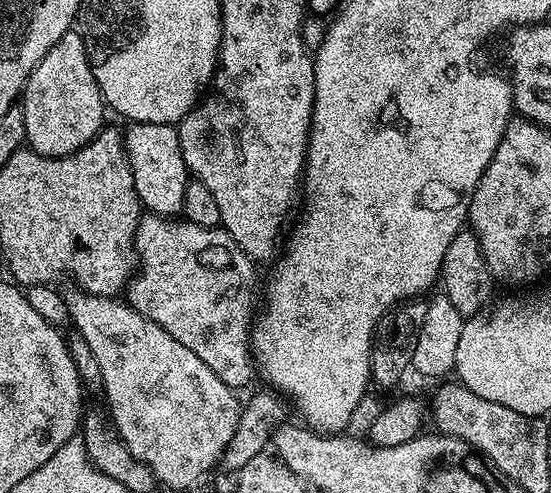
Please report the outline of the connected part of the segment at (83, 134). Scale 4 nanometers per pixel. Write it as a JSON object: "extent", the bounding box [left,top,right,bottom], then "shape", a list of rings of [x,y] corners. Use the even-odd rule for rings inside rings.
{"extent":[23,29,107,157],"shape":[[[71,29],[35,65],[23,92],[25,142],[35,153],[63,157],[83,149],[103,130],[107,104],[93,76],[83,37]]]}

